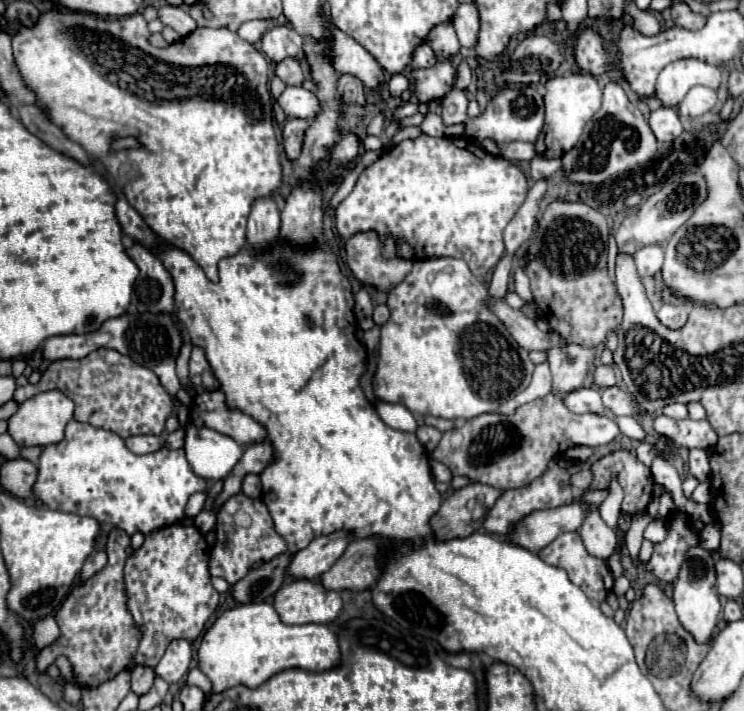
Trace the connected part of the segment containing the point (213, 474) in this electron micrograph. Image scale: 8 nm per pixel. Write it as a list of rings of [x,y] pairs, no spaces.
[[[187,423],[183,427],[185,427],[185,447],[183,449],[187,453],[187,459],[189,459],[193,473],[207,479],[207,481],[225,479],[229,475],[229,471],[233,469],[233,465],[241,459],[243,447],[237,441],[233,441],[231,437],[217,433],[209,427],[195,427],[193,423]]]

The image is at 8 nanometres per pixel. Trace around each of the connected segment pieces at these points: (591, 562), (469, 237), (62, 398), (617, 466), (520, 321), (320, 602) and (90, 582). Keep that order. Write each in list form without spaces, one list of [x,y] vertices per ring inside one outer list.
[[[563,533],[559,535],[559,539],[555,539],[551,545],[547,545],[543,551],[541,551],[541,559],[547,563],[547,565],[553,565],[553,567],[559,567],[559,569],[565,569],[571,583],[575,583],[577,587],[583,589],[583,593],[591,599],[591,601],[597,601],[601,605],[601,611],[607,615],[607,617],[613,617],[613,609],[605,603],[605,597],[609,593],[609,589],[613,587],[613,575],[607,567],[607,563],[603,559],[595,559],[591,557],[585,547],[583,547],[583,541],[579,537],[579,533]]]
[[[421,135],[415,141],[401,141],[387,149],[375,163],[363,169],[353,191],[335,209],[335,227],[343,243],[347,243],[355,233],[377,231],[381,245],[385,245],[387,235],[395,241],[407,241],[415,251],[413,259],[457,257],[469,261],[475,277],[485,277],[503,257],[503,229],[523,205],[525,197],[527,179],[515,163],[495,157],[463,137],[435,139]]]
[[[57,389],[39,393],[19,405],[17,413],[9,419],[9,435],[15,439],[19,447],[23,445],[45,447],[51,443],[59,443],[65,435],[65,425],[73,419],[73,411],[75,411],[75,403],[65,393]]]
[[[615,451],[593,463],[595,479],[591,487],[609,487],[611,469],[619,475],[619,485],[625,491],[623,501],[637,501],[637,511],[645,511],[653,497],[653,475],[649,467],[639,463],[629,451]]]
[[[491,299],[491,307],[499,315],[499,319],[507,325],[507,329],[511,331],[511,335],[519,343],[519,347],[523,347],[527,351],[547,353],[549,349],[553,349],[557,345],[567,345],[567,341],[559,333],[539,331],[533,319],[525,317],[517,309],[511,309],[503,299]]]
[[[319,581],[285,583],[275,593],[273,605],[279,611],[279,617],[283,619],[283,623],[331,623],[339,617],[339,613],[343,609],[341,595],[337,591],[327,591]]]
[[[113,529],[107,539],[107,567],[87,579],[83,585],[75,585],[67,595],[65,603],[57,611],[55,619],[61,629],[61,639],[53,645],[45,647],[37,657],[37,671],[45,673],[49,665],[53,665],[55,657],[65,655],[75,671],[75,677],[83,687],[97,687],[99,683],[111,679],[119,671],[131,665],[131,655],[135,653],[139,631],[127,615],[125,595],[123,595],[123,563],[127,559],[127,547],[131,539],[125,531]]]

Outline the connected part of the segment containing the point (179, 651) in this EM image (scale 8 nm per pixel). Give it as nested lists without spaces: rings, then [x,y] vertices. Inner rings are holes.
[[[183,639],[175,641],[175,643],[171,643],[171,647],[167,647],[163,659],[155,667],[155,675],[167,683],[175,683],[175,681],[183,679],[185,673],[189,671],[191,659],[193,659],[191,645]]]

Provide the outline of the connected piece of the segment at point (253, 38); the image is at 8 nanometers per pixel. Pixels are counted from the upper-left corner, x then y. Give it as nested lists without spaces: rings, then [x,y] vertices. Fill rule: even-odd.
[[[273,19],[247,21],[247,23],[243,23],[243,27],[239,29],[239,37],[245,39],[245,41],[249,41],[249,43],[257,43],[257,41],[263,37],[263,33],[273,27],[273,23],[275,23]]]

